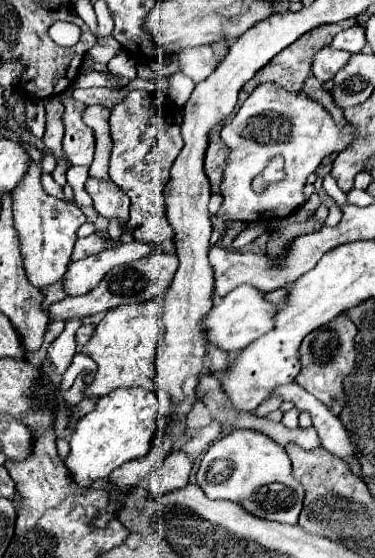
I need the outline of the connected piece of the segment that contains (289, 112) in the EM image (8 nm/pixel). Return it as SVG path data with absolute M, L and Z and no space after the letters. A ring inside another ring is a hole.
M259 85L241 105L229 125L223 127L221 139L229 149L227 167L221 183L223 203L217 211L219 219L233 221L263 221L273 217L287 217L305 203L303 187L307 177L319 167L325 155L345 149L353 139L353 127L339 129L331 113L303 93L289 93L279 85ZM273 155L285 157L285 181L271 183L263 193L251 189L251 179L263 171Z

